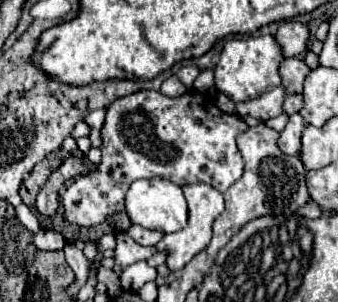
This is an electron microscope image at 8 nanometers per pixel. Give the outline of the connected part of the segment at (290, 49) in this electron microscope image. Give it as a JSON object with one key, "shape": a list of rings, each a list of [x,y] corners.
{"shape":[[[286,21],[278,27],[274,37],[276,37],[284,57],[296,57],[306,51],[306,43],[308,43],[310,33],[308,33],[306,25],[296,23],[296,21]]]}

